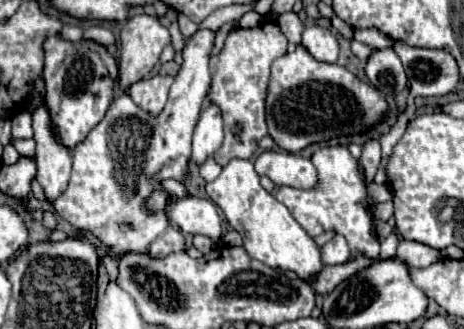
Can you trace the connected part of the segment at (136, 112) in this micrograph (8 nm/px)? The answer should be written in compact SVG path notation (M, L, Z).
M199 30L191 36L187 46L183 48L183 64L179 74L175 76L175 84L171 86L169 100L159 116L149 116L143 108L137 108L133 100L127 94L121 94L113 100L109 106L109 112L105 118L89 132L89 136L73 148L73 168L71 168L71 178L67 190L53 202L53 210L67 220L71 226L91 232L115 260L121 260L121 256L127 256L129 252L145 252L149 256L169 256L179 250L187 250L187 242L183 234L171 226L169 222L169 210L173 200L157 212L149 210L145 200L149 200L153 188L161 184L163 180L177 180L185 182L187 180L187 168L189 168L189 152L191 152L191 136L195 130L195 124L199 120L199 112L203 106L203 100L209 92L209 52L213 48L213 38L215 32L211 30Z

